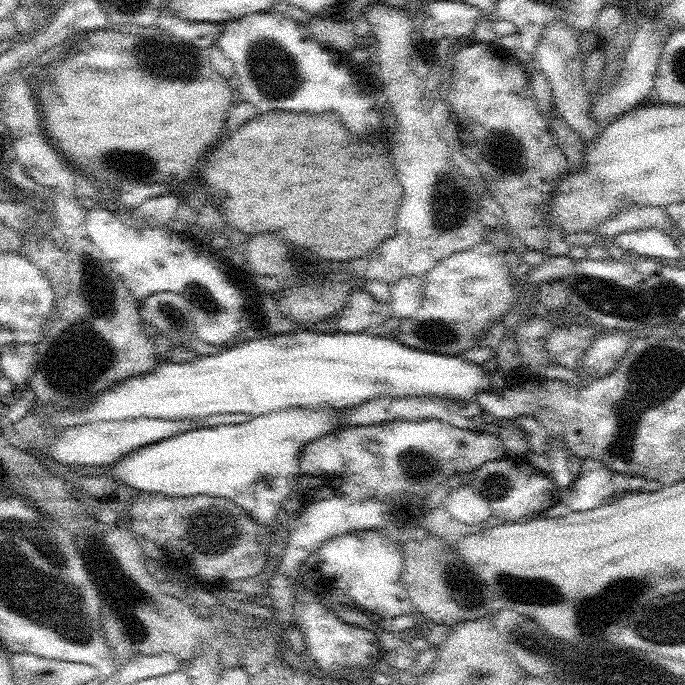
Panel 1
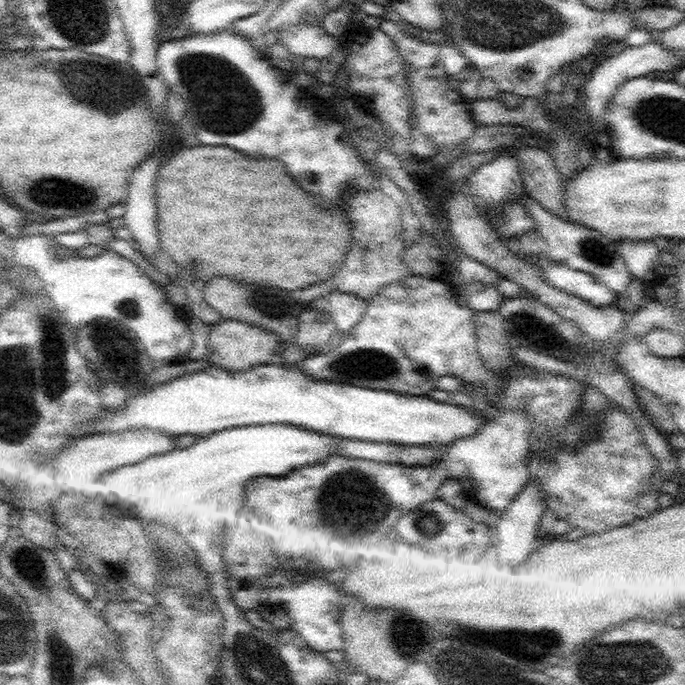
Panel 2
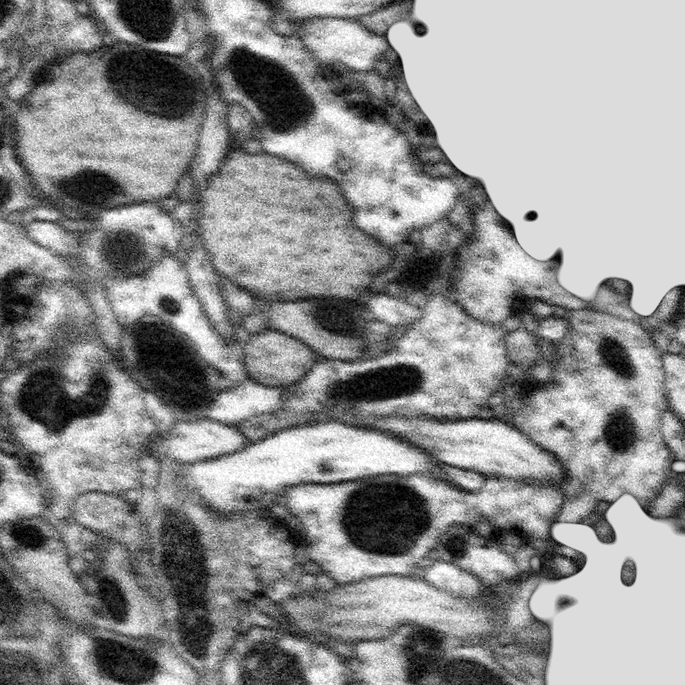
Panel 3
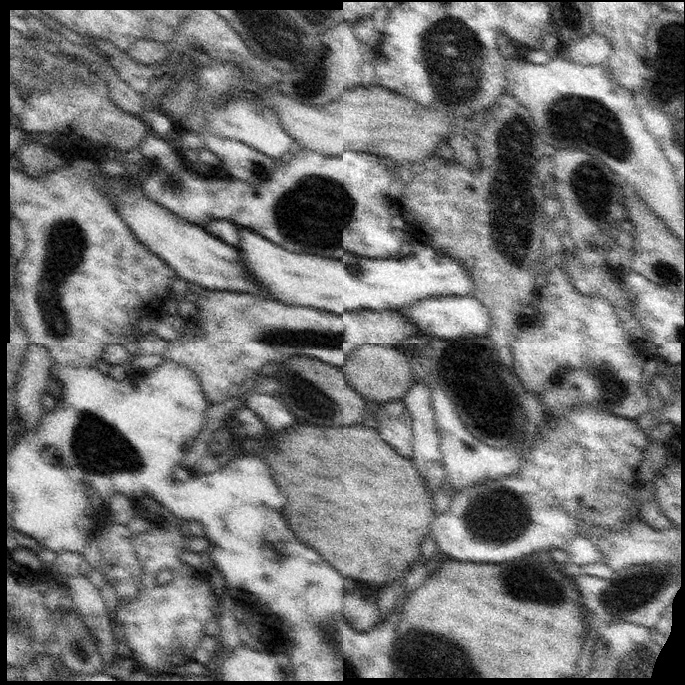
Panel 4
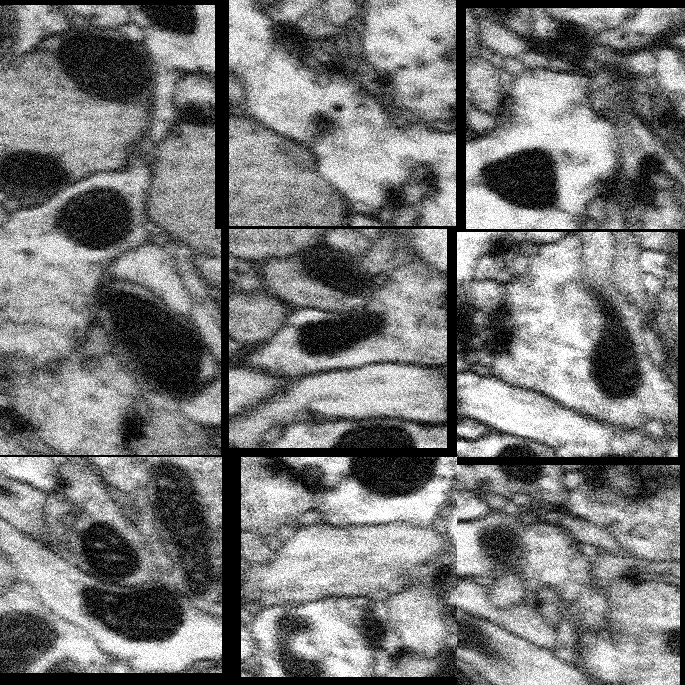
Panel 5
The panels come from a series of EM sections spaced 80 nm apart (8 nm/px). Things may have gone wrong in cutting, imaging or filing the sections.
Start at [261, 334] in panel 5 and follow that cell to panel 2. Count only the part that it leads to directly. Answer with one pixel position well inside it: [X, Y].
[239, 347]

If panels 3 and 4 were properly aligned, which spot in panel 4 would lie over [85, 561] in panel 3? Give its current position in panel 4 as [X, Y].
[609, 228]

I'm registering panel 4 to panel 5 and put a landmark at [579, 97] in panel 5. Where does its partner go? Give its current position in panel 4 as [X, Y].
[28, 511]

